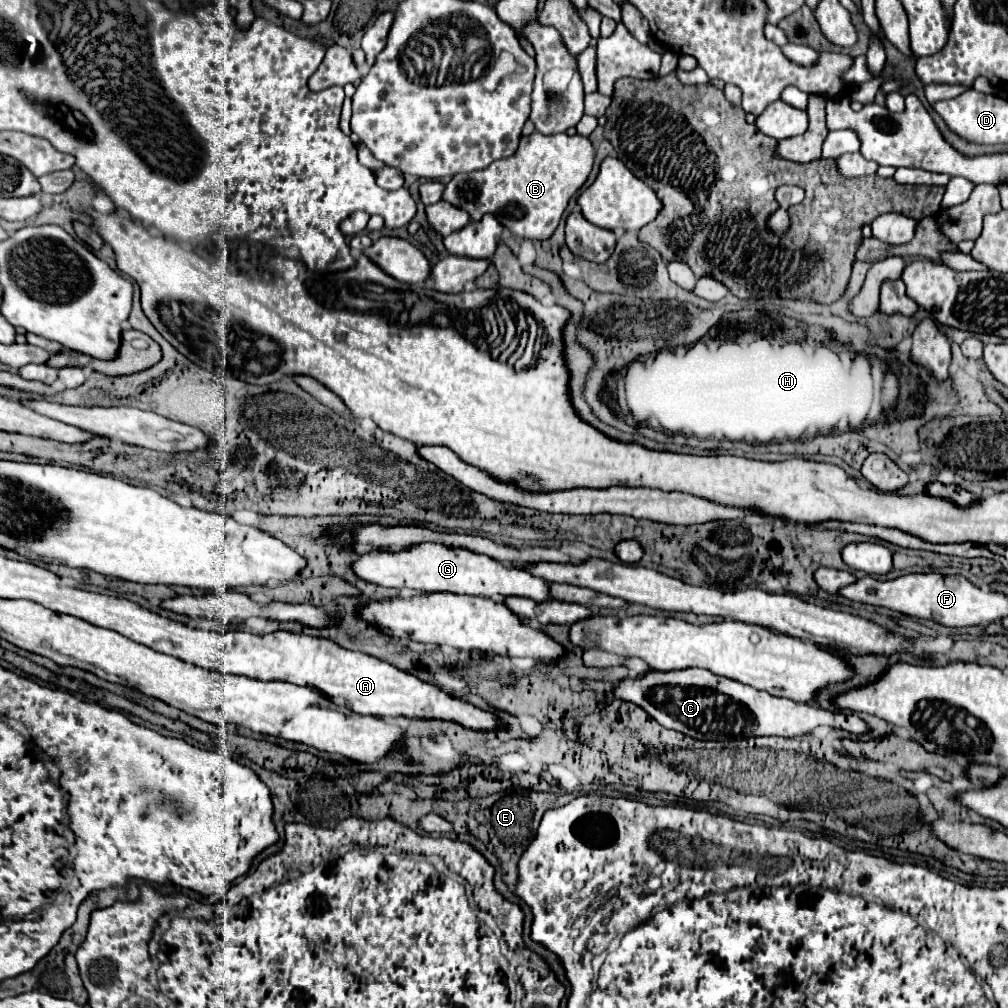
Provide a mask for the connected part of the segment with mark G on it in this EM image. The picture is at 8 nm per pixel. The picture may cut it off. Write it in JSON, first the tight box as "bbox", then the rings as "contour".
{"bbox":[352,544,548,602],"contour":[[[412,544],[406,550],[390,552],[390,550],[374,550],[358,556],[352,562],[352,570],[358,578],[388,586],[388,588],[416,588],[424,592],[454,592],[454,594],[470,594],[484,598],[498,596],[524,596],[536,602],[548,600],[548,582],[532,576],[524,568],[500,564],[488,556],[464,550],[464,548],[448,548],[444,544]]]}

